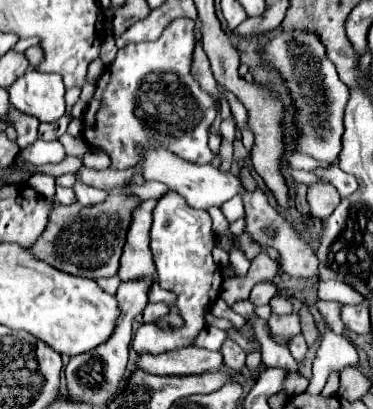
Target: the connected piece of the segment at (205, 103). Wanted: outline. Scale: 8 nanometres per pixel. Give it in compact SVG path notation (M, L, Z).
M188 19L172 21L160 39L148 43L128 45L118 51L114 63L110 63L102 77L96 81L96 93L92 103L98 107L94 115L94 129L90 137L90 145L96 149L104 149L112 157L114 169L134 167L134 145L146 147L166 147L172 149L178 157L184 157L192 163L210 163L214 159L214 151L208 147L208 129L216 117L216 101L196 85L196 79L190 75L190 61L194 49L194 23Z

